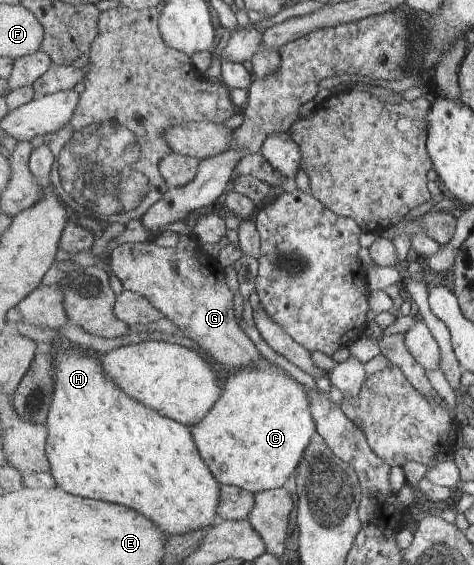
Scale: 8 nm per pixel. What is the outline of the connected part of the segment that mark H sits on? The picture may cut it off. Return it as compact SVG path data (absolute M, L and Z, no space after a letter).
M71 349L58 353L56 391L48 420L47 456L51 474L59 487L77 496L101 499L137 508L149 516L165 534L189 534L212 528L220 522L221 484L201 456L192 429L127 396L101 366L99 354L83 356L85 350Z

